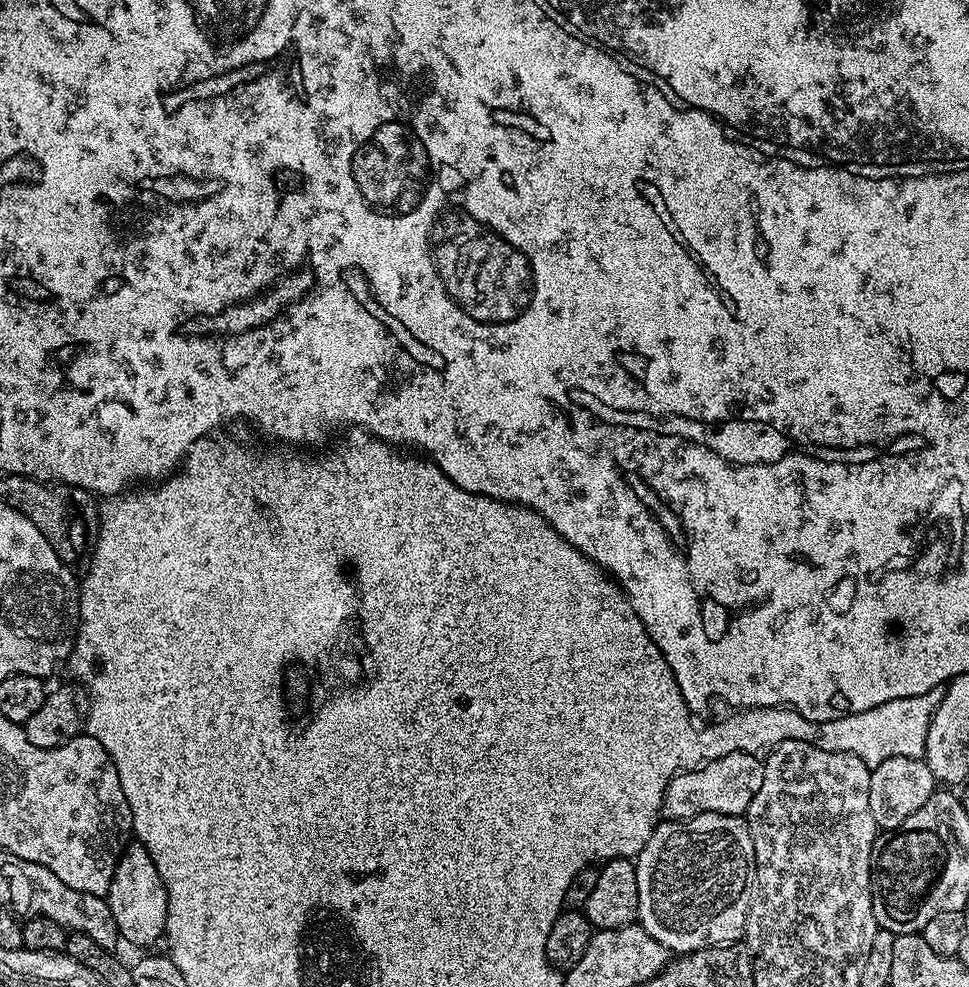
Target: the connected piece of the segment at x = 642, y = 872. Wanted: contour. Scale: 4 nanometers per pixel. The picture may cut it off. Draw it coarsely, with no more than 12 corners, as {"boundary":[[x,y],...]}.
{"boundary":[[657,823],[635,857],[638,923],[672,954],[737,943],[747,823]]}

